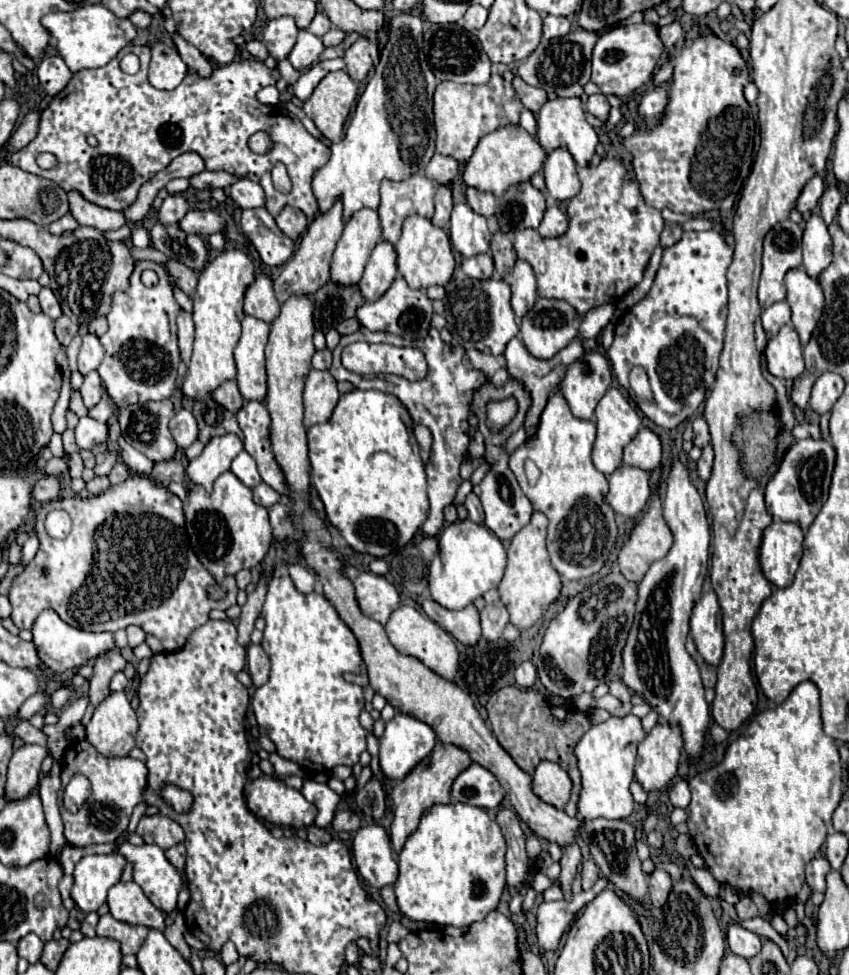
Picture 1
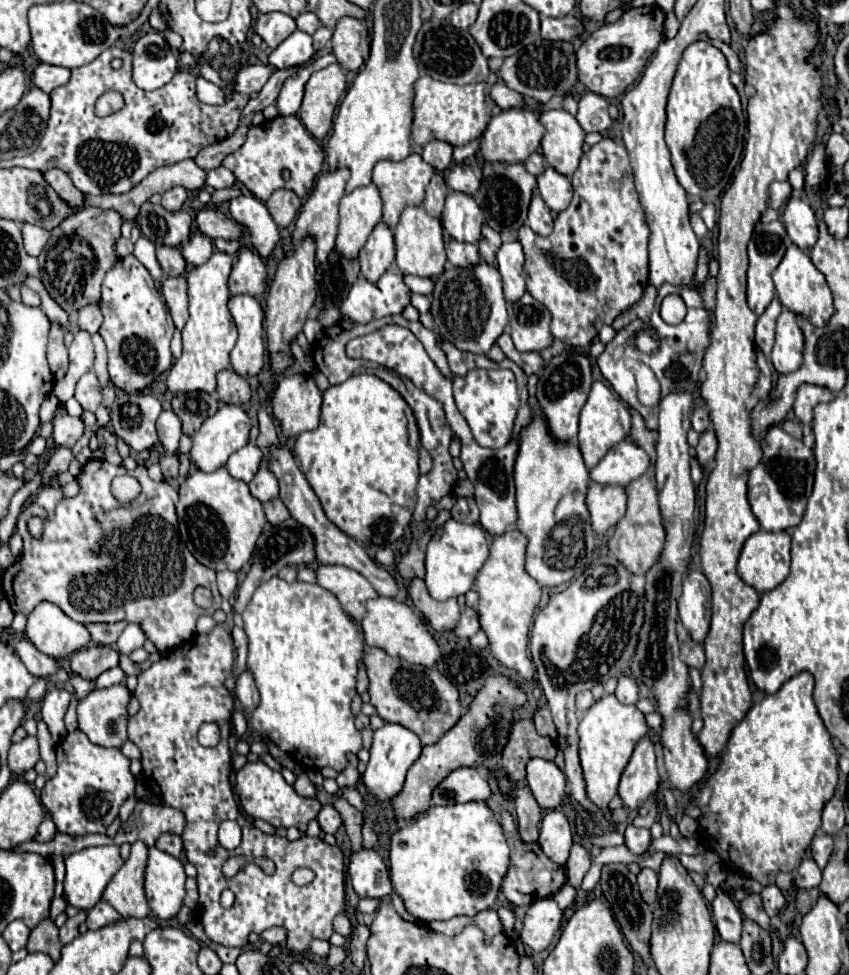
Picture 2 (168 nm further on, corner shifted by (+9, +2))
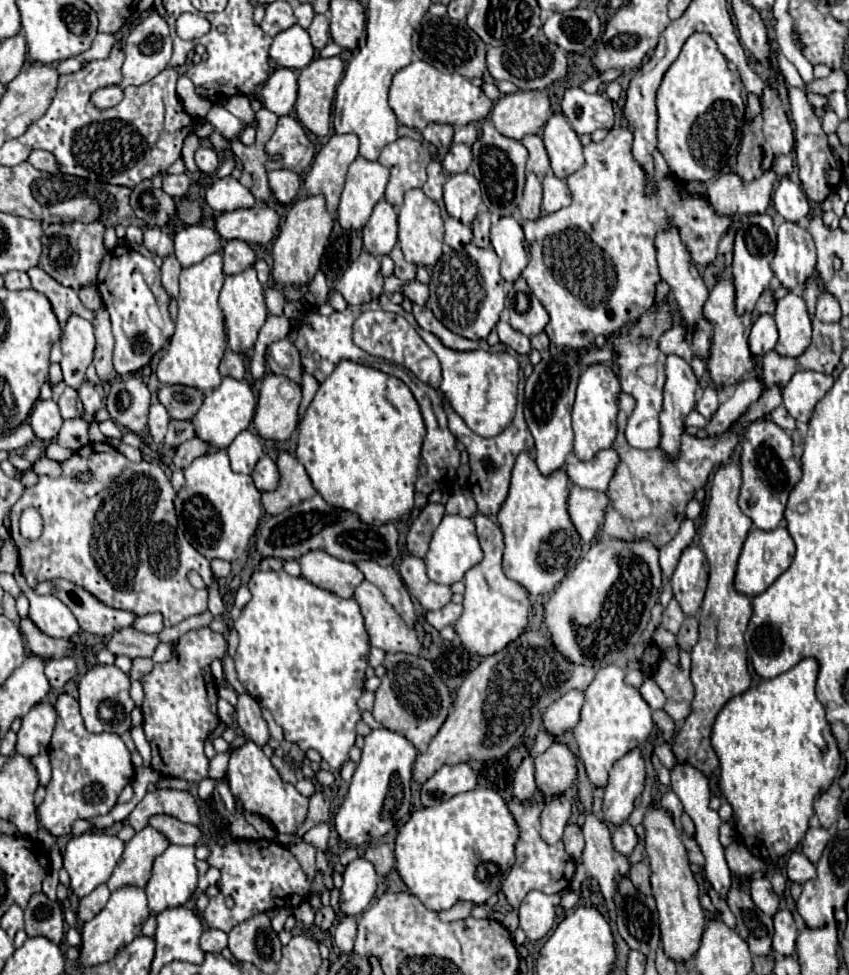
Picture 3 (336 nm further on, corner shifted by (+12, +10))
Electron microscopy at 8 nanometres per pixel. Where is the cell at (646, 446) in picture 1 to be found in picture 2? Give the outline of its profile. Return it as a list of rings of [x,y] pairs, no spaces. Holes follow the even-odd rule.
[[[631,438],[615,444],[609,454],[591,470],[591,480],[601,484],[627,486],[631,480],[637,480],[649,468],[647,452],[637,446]]]

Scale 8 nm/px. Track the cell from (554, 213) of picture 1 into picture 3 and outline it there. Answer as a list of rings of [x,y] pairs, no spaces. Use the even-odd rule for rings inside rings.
[[[526,174],[526,186],[524,186],[524,198],[520,204],[522,218],[536,220],[540,216],[540,204],[542,204],[542,184],[536,174]]]

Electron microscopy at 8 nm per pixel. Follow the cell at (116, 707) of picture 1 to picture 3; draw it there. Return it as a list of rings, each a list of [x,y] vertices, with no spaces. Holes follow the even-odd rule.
[[[114,664],[92,666],[78,682],[80,690],[80,712],[90,732],[114,732],[124,734],[130,730],[130,712],[134,710],[134,702],[130,698],[130,678]]]

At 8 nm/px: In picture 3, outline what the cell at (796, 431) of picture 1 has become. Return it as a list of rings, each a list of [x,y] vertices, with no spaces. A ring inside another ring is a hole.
[[[784,406],[774,408],[774,410],[770,412],[770,418],[772,418],[772,422],[774,422],[774,424],[778,424],[780,428],[784,428],[786,432],[792,432],[792,430],[794,430],[794,426],[796,426],[794,418],[788,414],[788,410],[786,410]]]

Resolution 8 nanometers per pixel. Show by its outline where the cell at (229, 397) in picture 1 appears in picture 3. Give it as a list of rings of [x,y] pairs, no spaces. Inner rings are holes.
[[[226,350],[222,364],[220,364],[220,374],[222,376],[232,376],[236,380],[242,380],[246,374],[246,364],[244,364],[244,356],[232,350]]]

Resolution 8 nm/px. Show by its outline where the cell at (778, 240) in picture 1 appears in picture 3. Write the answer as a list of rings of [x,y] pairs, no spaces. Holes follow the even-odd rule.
[[[768,214],[742,216],[740,226],[736,230],[736,238],[734,238],[734,260],[730,266],[732,284],[734,284],[734,292],[736,292],[736,296],[734,296],[736,314],[752,312],[760,294],[766,288],[770,288],[770,280],[774,276],[774,272],[770,268],[774,250],[776,250],[776,232],[774,232],[772,218]]]

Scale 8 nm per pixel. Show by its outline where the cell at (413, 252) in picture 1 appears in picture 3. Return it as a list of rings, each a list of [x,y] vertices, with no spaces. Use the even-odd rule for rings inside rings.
[[[420,188],[408,190],[404,194],[404,204],[398,210],[398,242],[408,262],[418,266],[432,266],[438,262],[444,246],[444,226],[440,208],[434,200],[430,200]]]

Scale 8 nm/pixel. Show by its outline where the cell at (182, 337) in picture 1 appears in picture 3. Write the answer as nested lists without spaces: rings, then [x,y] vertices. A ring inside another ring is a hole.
[[[174,254],[164,258],[164,264],[162,264],[162,284],[164,284],[166,292],[170,294],[170,298],[178,296],[178,276],[180,276],[180,270],[182,270],[182,266],[178,264]]]

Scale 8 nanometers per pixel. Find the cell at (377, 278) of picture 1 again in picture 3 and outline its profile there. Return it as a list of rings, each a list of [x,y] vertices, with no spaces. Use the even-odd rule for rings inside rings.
[[[384,198],[374,206],[374,212],[364,226],[364,248],[378,256],[378,254],[390,254],[390,250],[396,244],[398,224],[396,224],[396,210],[392,204],[388,204]]]

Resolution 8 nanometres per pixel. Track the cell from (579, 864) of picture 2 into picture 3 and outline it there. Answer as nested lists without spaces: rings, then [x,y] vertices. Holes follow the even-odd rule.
[[[568,824],[564,828],[564,836],[562,836],[562,842],[566,846],[566,852],[578,860],[582,856],[582,850],[584,850],[584,836],[582,836],[582,828],[578,824]]]

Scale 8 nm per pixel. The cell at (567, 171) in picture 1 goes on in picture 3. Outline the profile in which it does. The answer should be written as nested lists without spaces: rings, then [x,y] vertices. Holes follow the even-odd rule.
[[[552,172],[546,174],[546,178],[542,180],[544,186],[544,198],[542,198],[542,208],[552,214],[558,212],[560,208],[566,208],[570,204],[570,190],[566,180],[556,178]]]

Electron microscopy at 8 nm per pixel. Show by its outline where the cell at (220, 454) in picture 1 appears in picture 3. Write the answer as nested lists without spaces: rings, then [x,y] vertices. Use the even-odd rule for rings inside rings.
[[[226,376],[222,380],[222,384],[212,390],[210,394],[206,394],[204,404],[200,406],[200,410],[196,412],[196,416],[192,418],[192,424],[196,426],[196,436],[208,444],[212,444],[214,448],[228,448],[230,442],[244,432],[254,416],[254,408],[256,408],[256,398],[252,392],[252,384],[246,380],[236,380]]]

